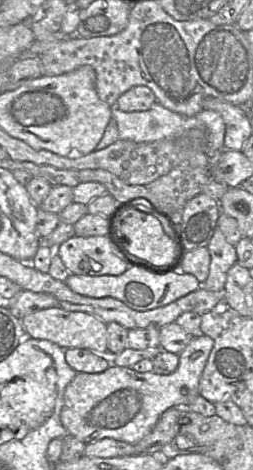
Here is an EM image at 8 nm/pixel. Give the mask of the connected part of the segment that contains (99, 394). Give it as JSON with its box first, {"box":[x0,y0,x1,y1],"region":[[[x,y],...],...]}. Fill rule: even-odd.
{"box":[60,334,214,444],"region":[[[197,334],[179,354],[177,369],[168,375],[154,372],[137,372],[131,367],[111,365],[101,373],[77,373],[64,392],[64,405],[60,414],[62,425],[68,434],[85,444],[111,438],[136,444],[151,432],[163,412],[172,407],[189,407],[199,394],[199,383],[214,341],[211,337]]]}

